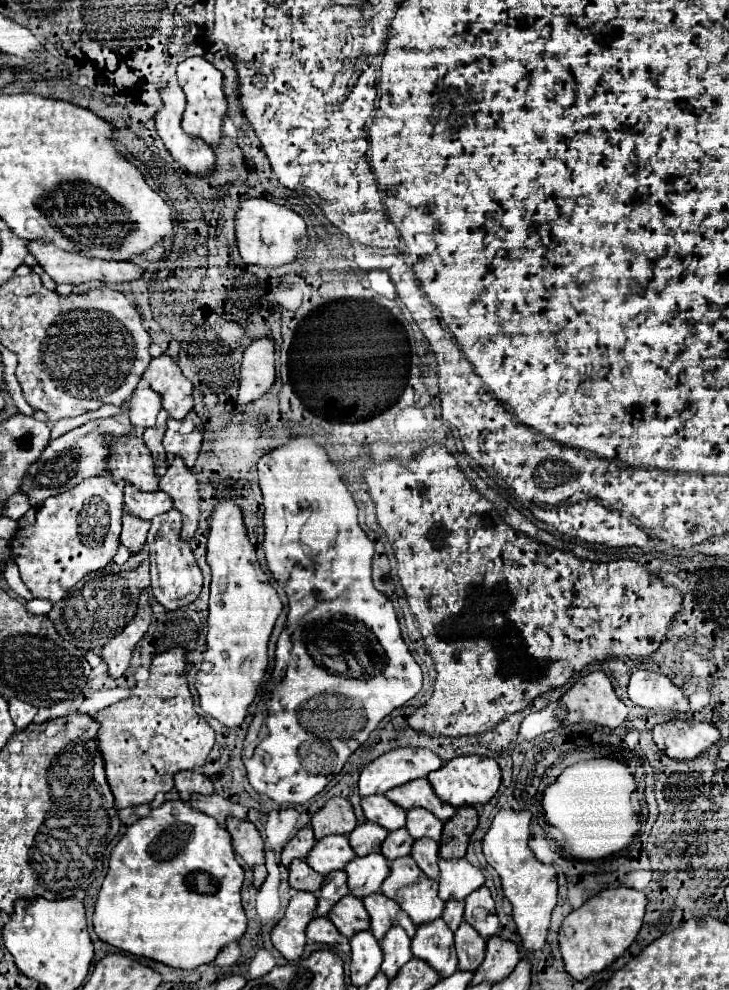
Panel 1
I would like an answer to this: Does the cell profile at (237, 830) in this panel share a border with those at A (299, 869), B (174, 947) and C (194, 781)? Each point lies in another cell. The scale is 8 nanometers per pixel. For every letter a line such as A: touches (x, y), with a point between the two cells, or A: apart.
A: apart
B: touches (230, 841)
C: apart

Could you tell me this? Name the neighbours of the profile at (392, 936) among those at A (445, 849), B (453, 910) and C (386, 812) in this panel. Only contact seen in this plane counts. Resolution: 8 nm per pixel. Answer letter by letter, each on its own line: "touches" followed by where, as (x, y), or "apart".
A: apart
B: apart
C: apart

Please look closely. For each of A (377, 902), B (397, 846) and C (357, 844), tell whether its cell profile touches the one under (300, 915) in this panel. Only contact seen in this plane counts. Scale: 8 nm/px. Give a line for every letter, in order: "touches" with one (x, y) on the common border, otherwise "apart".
A: apart
B: apart
C: apart

